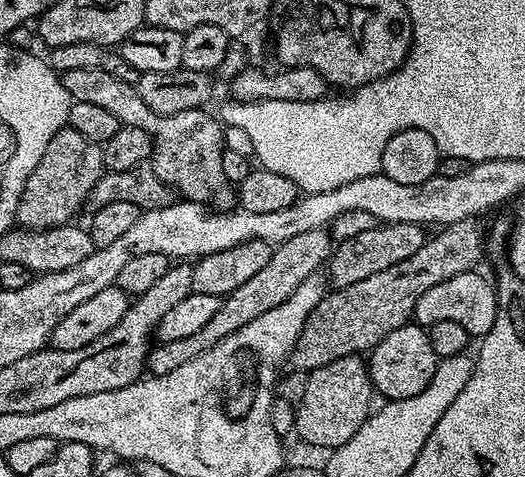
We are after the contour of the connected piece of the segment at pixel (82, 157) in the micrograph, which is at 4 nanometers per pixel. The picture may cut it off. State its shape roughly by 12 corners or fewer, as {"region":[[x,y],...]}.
{"region":[[67,124],[43,148],[16,225],[72,223],[104,149]]}

